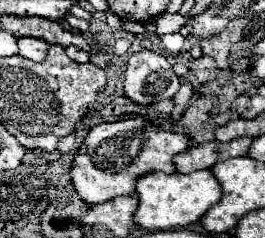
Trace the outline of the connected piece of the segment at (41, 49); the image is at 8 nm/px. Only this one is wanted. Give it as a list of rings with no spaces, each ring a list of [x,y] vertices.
[[[20,38],[18,46],[20,46],[20,54],[34,62],[44,62],[50,48],[50,44],[46,44],[44,40],[32,40],[32,38]]]

